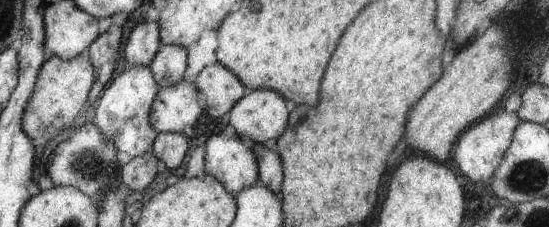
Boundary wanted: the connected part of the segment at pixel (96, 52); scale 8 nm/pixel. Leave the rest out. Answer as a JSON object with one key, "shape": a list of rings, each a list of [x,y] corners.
{"shape":[[[119,25],[110,26],[101,36],[91,44],[87,53],[90,55],[90,61],[97,71],[97,84],[90,90],[91,102],[97,98],[99,92],[113,80],[114,74],[118,71],[119,48],[123,42],[123,29]]]}

